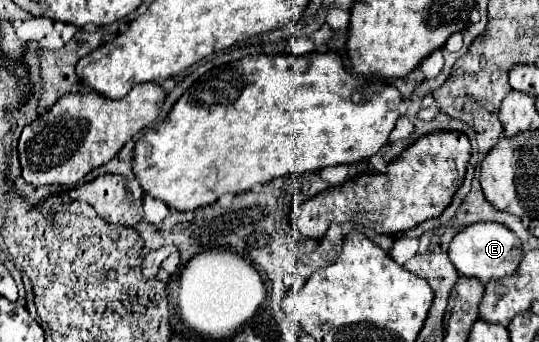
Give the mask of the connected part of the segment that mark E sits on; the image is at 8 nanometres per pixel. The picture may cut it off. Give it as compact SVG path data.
M478 222L478 224L470 224L466 228L462 228L450 242L448 248L448 256L454 264L454 268L458 270L460 276L474 276L478 280L482 280L484 284L488 280L498 280L504 278L512 272L516 272L520 260L522 260L522 242L518 240L518 236L514 236L514 232L510 232L510 228L506 228L504 224L498 222Z

